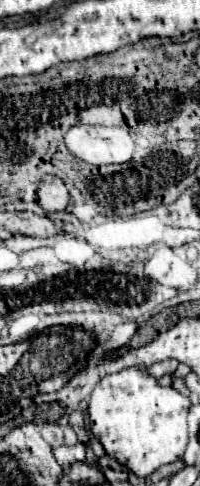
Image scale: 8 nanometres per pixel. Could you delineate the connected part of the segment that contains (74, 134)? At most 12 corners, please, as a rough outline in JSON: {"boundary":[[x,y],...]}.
{"boundary":[[75,125],[67,149],[91,165],[133,157],[125,129]]}

